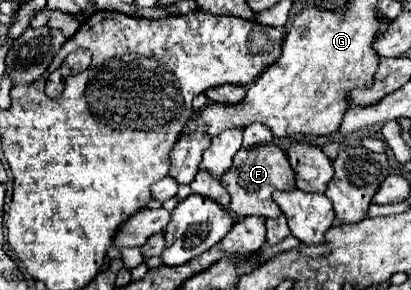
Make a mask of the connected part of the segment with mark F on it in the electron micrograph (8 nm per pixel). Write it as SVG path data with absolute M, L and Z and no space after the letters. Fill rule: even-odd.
M276 144L264 146L264 150L260 150L260 154L248 154L248 150L238 150L236 156L234 156L232 168L228 170L228 174L224 174L224 178L220 182L232 198L230 200L230 210L240 218L246 218L246 216L278 218L280 208L272 200L272 192L274 190L294 190L296 188L294 186L294 172L290 168L290 162L288 162L286 154Z

